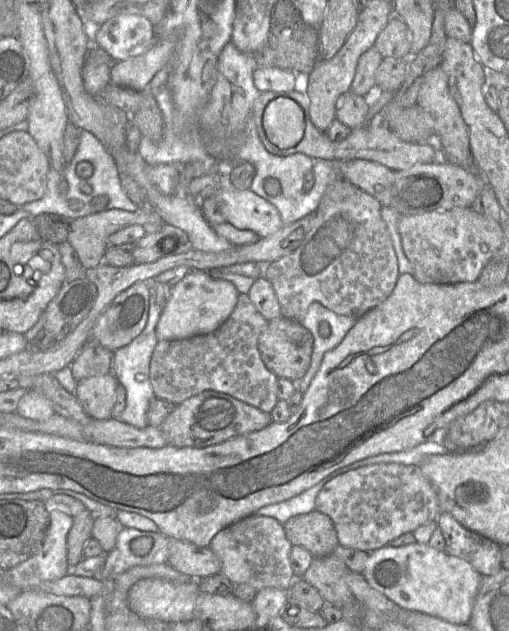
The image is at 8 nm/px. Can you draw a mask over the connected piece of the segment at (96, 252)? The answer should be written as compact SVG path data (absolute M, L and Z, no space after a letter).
M147 203L139 206L136 212L128 212L119 209L103 210L87 216L73 219L69 222L68 242L76 251L79 260L85 270L99 266L104 259L108 248L110 235L130 225L141 225L147 229L158 229L164 221L161 216Z

